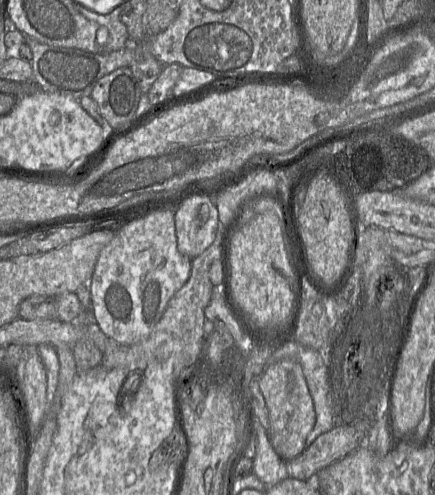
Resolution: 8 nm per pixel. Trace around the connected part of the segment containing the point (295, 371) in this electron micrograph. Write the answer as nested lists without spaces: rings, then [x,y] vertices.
[[[286,359],[270,364],[259,379],[259,387],[268,409],[270,443],[283,461],[290,461],[305,450],[306,438],[312,431],[316,419],[302,367],[298,362]]]

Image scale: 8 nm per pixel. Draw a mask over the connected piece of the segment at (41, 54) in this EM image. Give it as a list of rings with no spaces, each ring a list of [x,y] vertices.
[[[29,35],[25,43],[32,51],[33,80],[44,92],[71,95],[76,99],[90,96],[96,82],[103,76],[121,67],[129,67],[135,58],[134,44],[125,45],[122,49],[110,53],[92,53],[75,48],[50,46]]]

